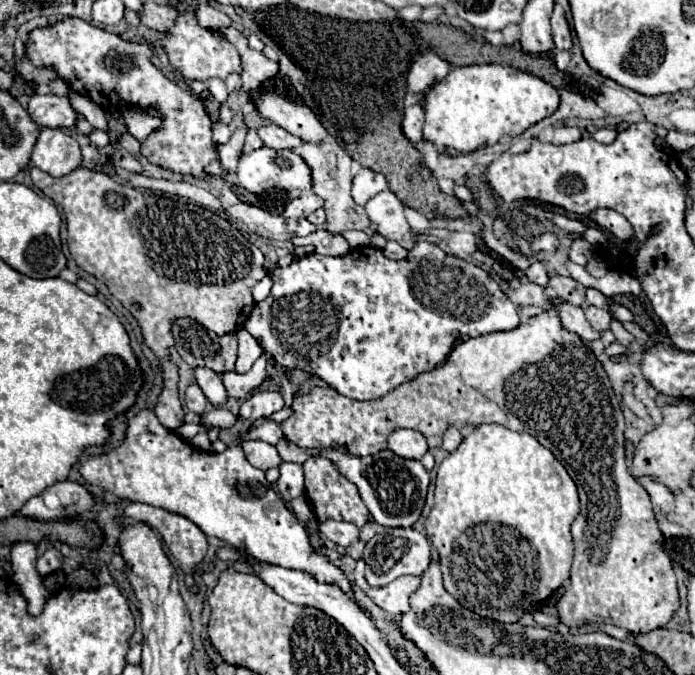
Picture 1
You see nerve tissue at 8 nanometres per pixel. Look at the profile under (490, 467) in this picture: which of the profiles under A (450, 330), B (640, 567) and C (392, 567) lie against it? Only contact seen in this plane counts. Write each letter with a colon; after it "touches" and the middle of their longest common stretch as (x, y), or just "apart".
A: apart
B: touches (563, 467)
C: touches (430, 542)

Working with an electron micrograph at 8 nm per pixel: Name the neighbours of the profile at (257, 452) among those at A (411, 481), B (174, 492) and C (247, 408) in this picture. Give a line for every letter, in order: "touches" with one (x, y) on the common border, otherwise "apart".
A: touches (278, 453)
B: touches (247, 458)
C: apart

